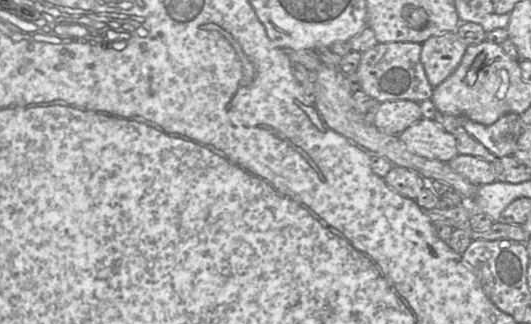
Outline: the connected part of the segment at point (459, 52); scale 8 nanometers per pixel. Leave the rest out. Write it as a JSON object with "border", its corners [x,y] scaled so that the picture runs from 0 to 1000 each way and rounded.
{"border":[[[838,99],[795,133],[791,188],[810,262],[819,272],[864,204],[879,139],[859,99]]]}

